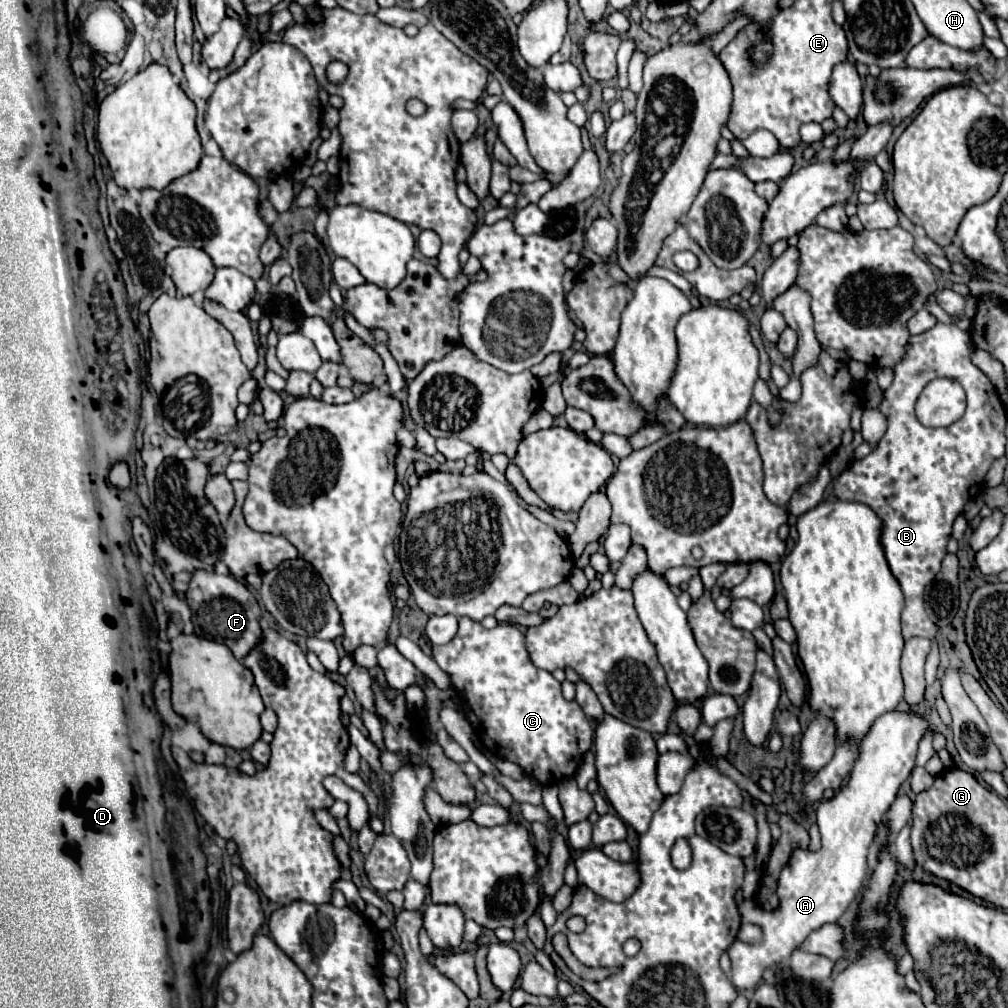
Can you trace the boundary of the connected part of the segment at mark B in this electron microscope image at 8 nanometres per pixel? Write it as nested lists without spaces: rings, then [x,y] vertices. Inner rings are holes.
[[[937,323],[929,331],[921,335],[911,335],[905,345],[903,359],[891,367],[893,369],[893,383],[883,393],[883,401],[879,411],[887,419],[887,431],[879,445],[863,459],[853,461],[849,469],[841,473],[835,483],[833,493],[845,501],[859,501],[869,505],[881,519],[883,519],[883,535],[881,543],[885,549],[887,563],[897,577],[903,595],[905,595],[905,609],[901,613],[901,627],[903,637],[935,637],[937,625],[927,617],[923,591],[933,581],[933,577],[941,569],[941,561],[947,555],[945,547],[951,535],[951,525],[963,507],[973,501],[985,489],[985,475],[991,469],[993,461],[1005,455],[1005,425],[1007,425],[1007,411],[999,399],[995,385],[971,363],[971,347],[969,347],[969,333],[959,329],[957,325]],[[937,377],[951,377],[959,381],[967,393],[967,411],[965,415],[949,427],[925,427],[915,417],[915,401],[921,389],[937,379]]]

